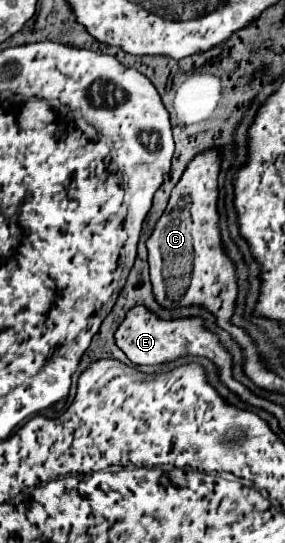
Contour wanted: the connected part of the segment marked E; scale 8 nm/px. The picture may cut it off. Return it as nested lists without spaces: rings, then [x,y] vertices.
[[[139,305],[139,307],[133,307],[125,315],[123,323],[119,325],[119,329],[115,333],[115,339],[117,339],[117,347],[135,365],[157,365],[157,363],[175,361],[183,355],[199,355],[199,357],[207,357],[219,369],[221,381],[227,387],[233,383],[233,379],[231,379],[231,355],[227,353],[227,349],[223,345],[217,343],[217,337],[213,333],[203,329],[201,319],[161,321],[149,309]]]

